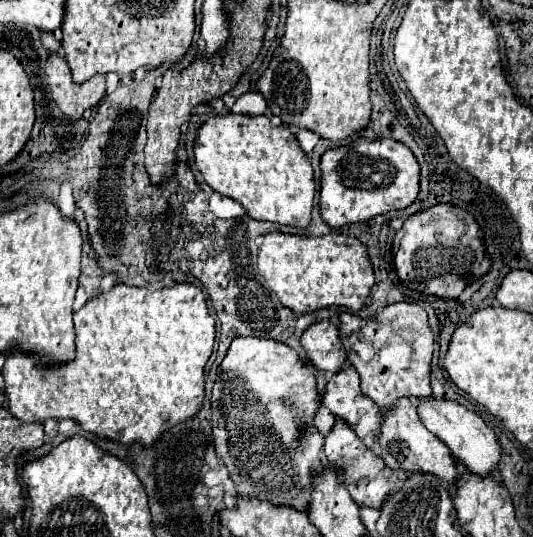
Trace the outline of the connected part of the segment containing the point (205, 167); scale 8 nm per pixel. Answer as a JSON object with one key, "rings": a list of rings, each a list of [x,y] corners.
{"rings":[[[217,115],[211,117],[205,125],[199,127],[199,135],[195,139],[195,163],[205,177],[205,183],[225,195],[241,203],[249,217],[259,221],[273,221],[279,225],[291,227],[307,227],[313,211],[315,197],[315,179],[309,157],[299,147],[297,137],[285,127],[273,127],[265,115],[249,117],[249,115]]]}

